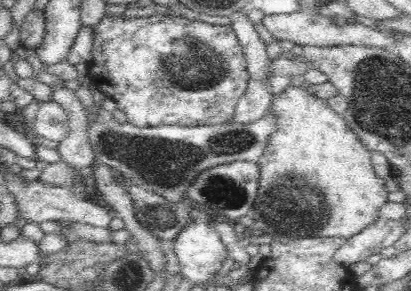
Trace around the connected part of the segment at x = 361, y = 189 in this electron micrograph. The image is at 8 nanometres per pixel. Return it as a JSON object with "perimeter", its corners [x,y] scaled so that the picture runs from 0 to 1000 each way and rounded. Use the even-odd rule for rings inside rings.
{"perimeter":[[[740,282],[737,292],[703,289],[686,316],[676,323],[674,316],[659,320],[659,347],[647,388],[652,388],[652,402],[667,402],[672,440],[650,474],[640,533],[633,533],[630,546],[620,553],[625,570],[630,570],[630,598],[635,595],[635,601],[630,601],[630,656],[625,656],[616,718],[606,725],[606,742],[616,753],[616,773],[611,773],[608,787],[635,787],[645,804],[669,821],[681,821],[684,814],[698,814],[706,825],[747,814],[820,814],[839,825],[859,814],[859,808],[869,808],[873,794],[883,794],[883,784],[898,780],[903,766],[912,766],[922,753],[922,722],[944,694],[942,674],[946,660],[939,653],[939,622],[912,601],[903,567],[903,522],[883,498],[876,478],[869,478],[869,467],[842,426],[837,405],[800,371],[793,344],[776,337],[776,330],[757,316],[747,282]]]}

